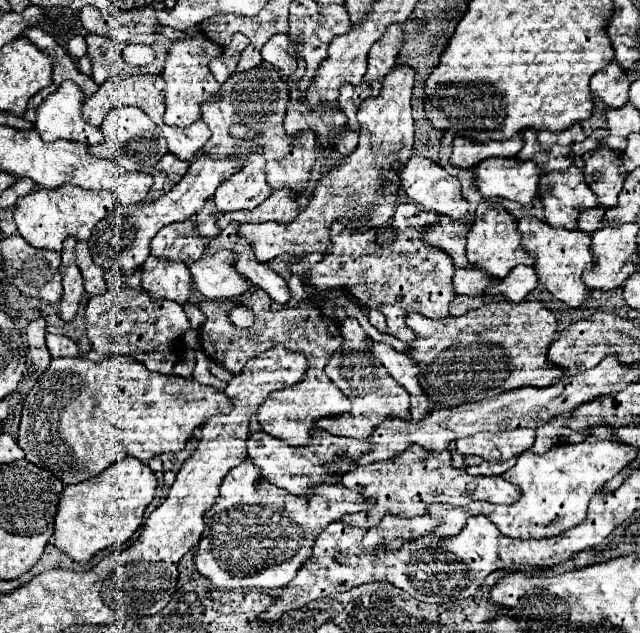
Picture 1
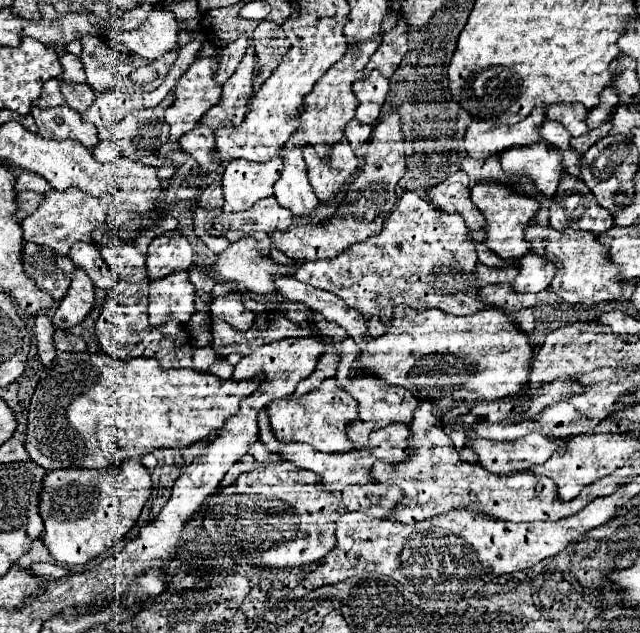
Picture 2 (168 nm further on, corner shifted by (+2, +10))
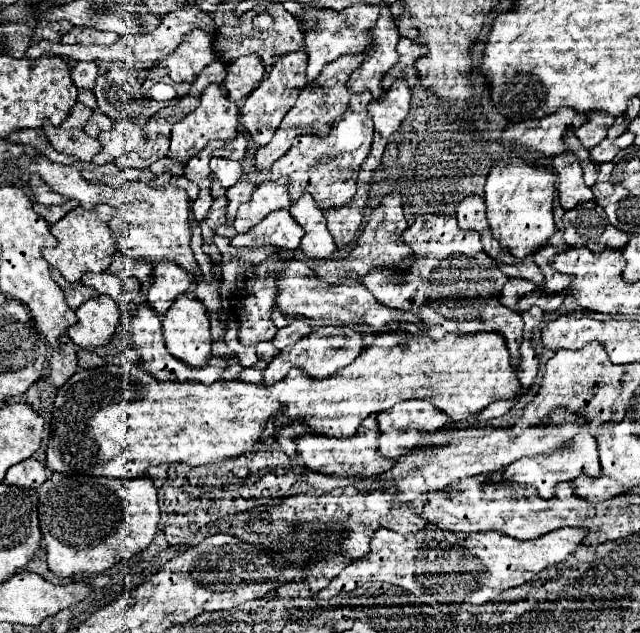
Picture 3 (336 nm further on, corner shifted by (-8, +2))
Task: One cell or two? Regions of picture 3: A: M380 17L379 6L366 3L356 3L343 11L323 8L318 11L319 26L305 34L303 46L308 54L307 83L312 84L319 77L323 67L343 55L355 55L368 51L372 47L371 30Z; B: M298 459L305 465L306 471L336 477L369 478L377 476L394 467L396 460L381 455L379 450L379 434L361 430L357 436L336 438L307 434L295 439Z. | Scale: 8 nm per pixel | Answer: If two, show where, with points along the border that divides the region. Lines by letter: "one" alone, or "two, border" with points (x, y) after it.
A: one
B: one

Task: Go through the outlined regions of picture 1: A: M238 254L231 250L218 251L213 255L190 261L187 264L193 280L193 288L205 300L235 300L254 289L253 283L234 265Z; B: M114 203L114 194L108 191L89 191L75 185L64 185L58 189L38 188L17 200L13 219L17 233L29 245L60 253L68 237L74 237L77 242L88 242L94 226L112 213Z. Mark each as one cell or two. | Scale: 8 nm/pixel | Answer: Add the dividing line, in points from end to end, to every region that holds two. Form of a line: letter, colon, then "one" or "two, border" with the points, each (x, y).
A: one
B: one

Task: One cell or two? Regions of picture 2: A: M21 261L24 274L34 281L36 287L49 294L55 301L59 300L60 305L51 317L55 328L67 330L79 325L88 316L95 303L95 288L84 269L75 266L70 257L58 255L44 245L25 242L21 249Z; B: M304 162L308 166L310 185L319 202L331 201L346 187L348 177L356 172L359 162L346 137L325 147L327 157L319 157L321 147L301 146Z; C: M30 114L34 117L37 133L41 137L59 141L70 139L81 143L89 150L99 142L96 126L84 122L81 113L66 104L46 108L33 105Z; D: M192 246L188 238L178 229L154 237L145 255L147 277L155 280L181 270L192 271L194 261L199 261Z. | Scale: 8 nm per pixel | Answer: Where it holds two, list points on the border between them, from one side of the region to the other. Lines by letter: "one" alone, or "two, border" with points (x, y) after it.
A: two, border (75, 266), (71, 270), (69, 286), (64, 296), (59, 300)
B: one
C: one
D: one

